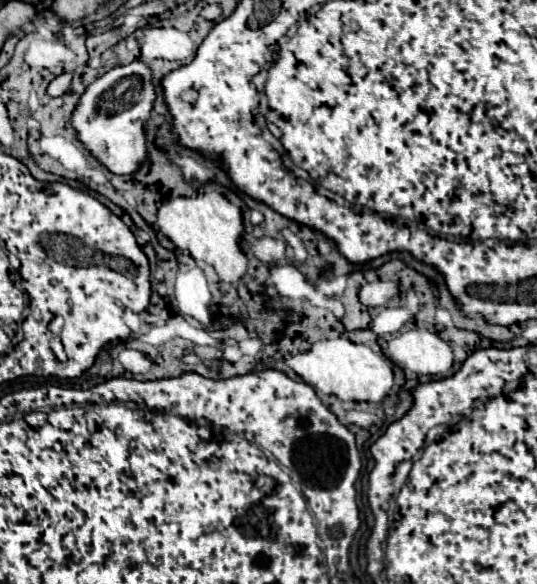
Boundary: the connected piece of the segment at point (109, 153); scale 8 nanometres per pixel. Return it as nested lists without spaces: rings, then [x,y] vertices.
[[[144,62],[116,66],[84,90],[70,116],[70,124],[84,148],[112,174],[132,174],[148,156],[142,126],[150,116],[154,98],[152,72]]]

